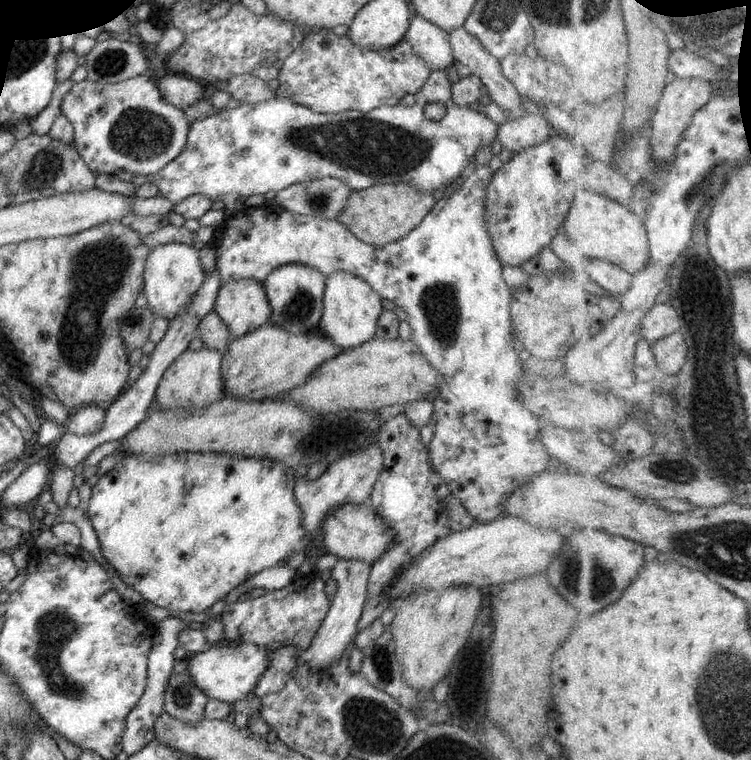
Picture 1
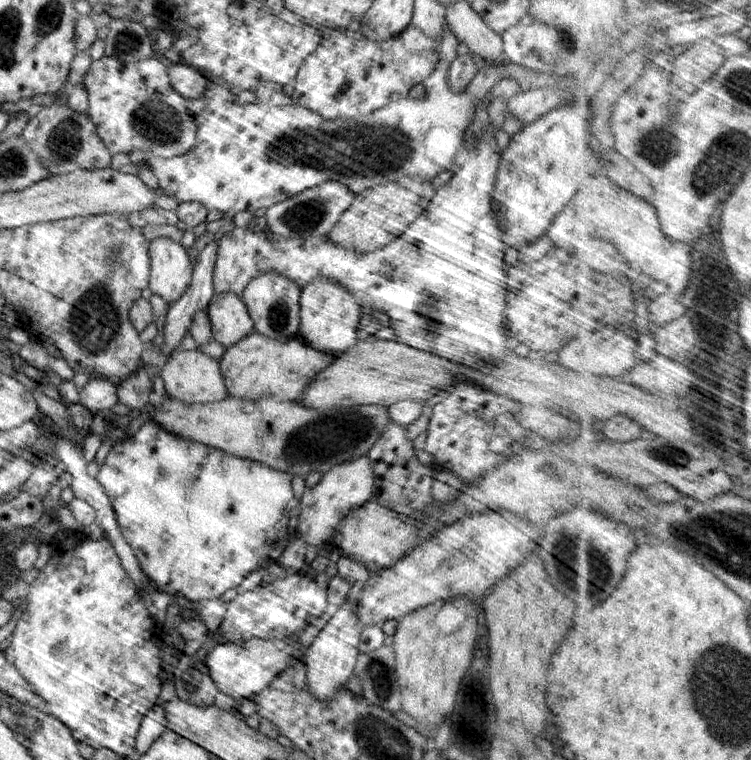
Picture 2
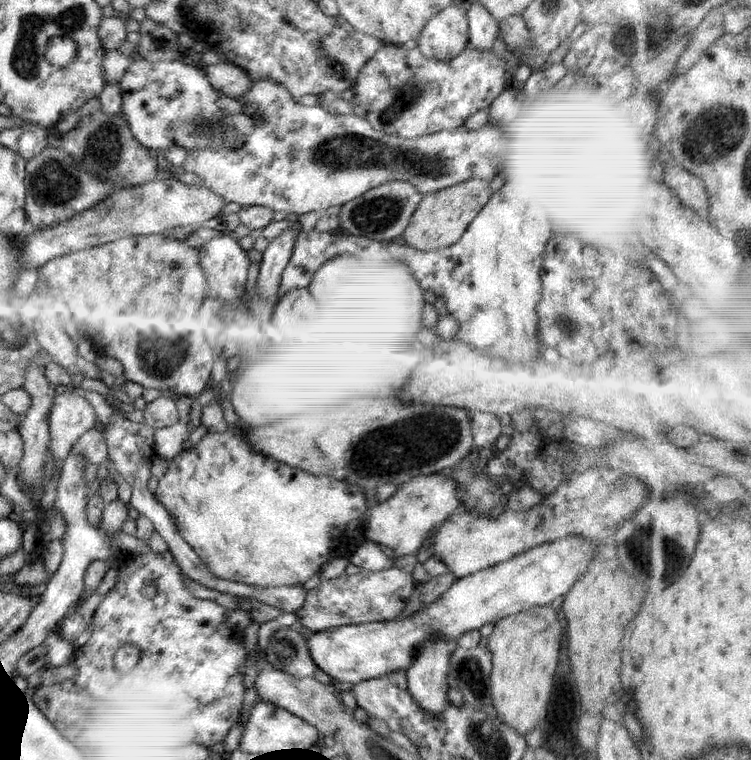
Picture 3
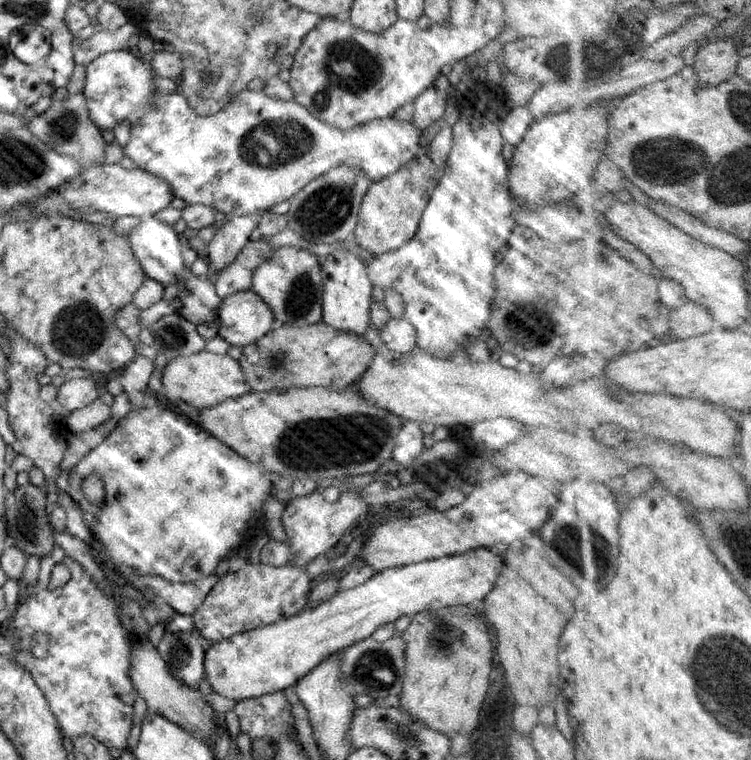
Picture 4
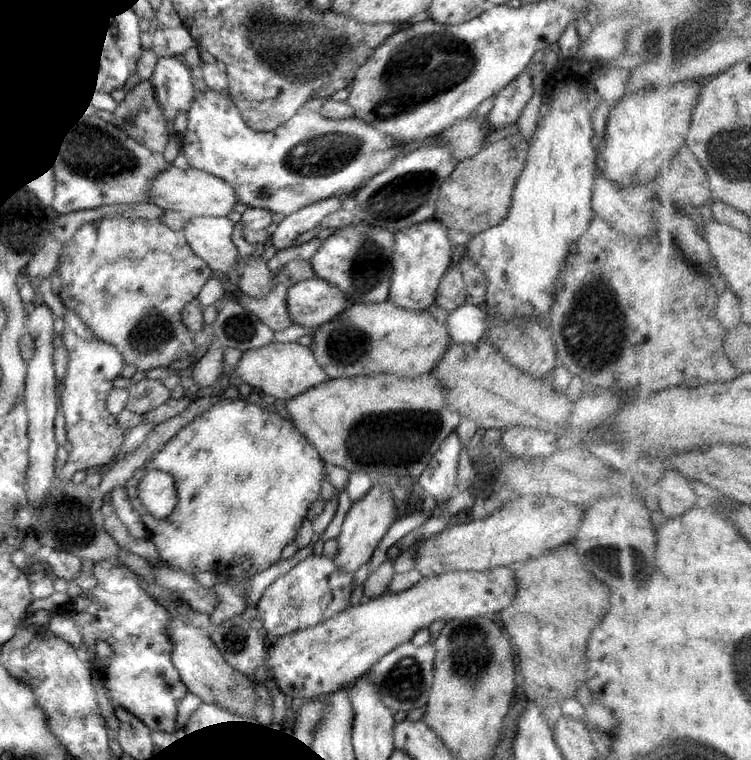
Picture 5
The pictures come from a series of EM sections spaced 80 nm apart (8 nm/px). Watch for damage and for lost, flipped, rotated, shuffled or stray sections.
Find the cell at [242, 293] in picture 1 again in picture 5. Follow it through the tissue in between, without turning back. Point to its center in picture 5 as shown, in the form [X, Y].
[312, 302]

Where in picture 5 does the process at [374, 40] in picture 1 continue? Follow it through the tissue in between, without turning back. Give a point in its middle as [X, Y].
[461, 0]

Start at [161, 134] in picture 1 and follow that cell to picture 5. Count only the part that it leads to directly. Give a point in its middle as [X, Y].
[172, 85]

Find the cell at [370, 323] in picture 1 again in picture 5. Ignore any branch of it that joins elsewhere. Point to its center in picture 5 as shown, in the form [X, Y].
[421, 249]

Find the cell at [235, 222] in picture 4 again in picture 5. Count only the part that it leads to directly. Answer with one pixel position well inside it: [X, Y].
[285, 232]

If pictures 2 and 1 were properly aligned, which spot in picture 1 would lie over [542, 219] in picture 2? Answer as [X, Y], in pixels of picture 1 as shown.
[539, 231]

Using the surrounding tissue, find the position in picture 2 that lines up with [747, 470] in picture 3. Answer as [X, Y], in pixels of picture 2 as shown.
[676, 476]

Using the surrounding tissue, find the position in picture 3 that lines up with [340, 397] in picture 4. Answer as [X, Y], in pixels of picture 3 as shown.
[410, 395]

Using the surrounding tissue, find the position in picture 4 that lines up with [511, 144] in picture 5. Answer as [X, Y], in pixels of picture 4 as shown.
[423, 158]

